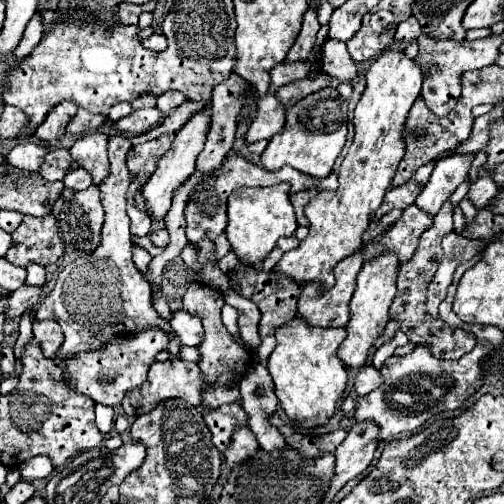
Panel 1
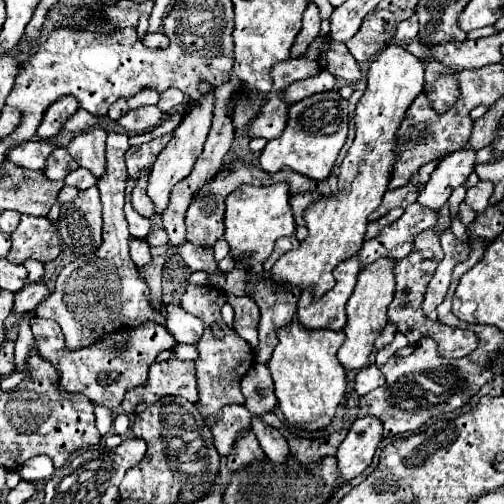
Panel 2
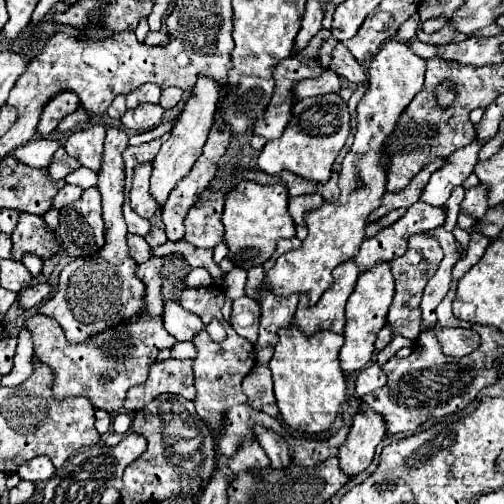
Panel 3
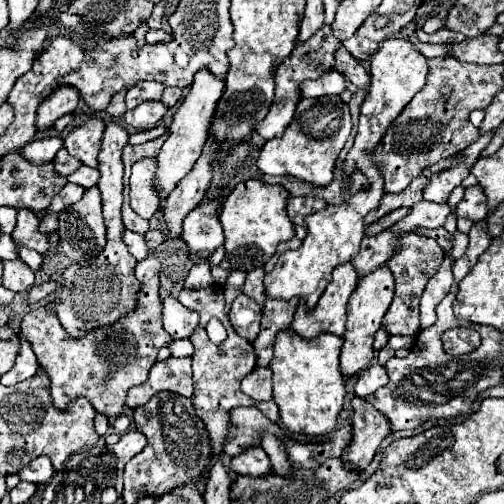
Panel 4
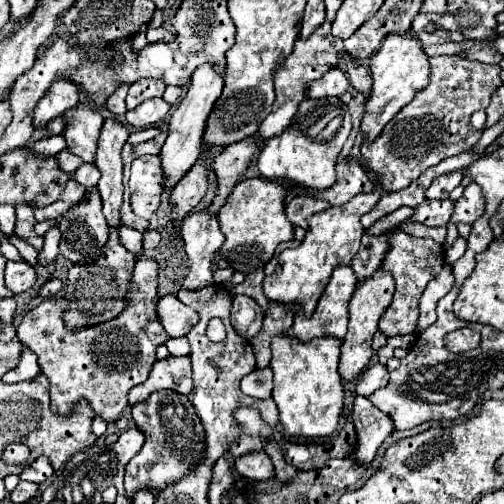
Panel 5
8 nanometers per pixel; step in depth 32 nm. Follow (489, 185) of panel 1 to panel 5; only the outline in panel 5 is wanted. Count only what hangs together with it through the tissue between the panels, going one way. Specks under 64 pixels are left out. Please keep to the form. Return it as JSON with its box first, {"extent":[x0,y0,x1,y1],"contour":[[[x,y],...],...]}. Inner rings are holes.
{"extent":[452,186,484,224],"contour":[[[468,186],[464,196],[456,202],[456,210],[452,214],[452,222],[468,222],[474,224],[484,214],[484,194],[478,186]]]}

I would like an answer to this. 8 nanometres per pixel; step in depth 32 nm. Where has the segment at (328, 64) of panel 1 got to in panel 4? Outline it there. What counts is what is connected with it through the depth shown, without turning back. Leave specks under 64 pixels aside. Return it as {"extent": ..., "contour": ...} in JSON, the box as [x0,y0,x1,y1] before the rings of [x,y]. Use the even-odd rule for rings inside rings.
{"extent":[336,46,370,90],"contour":[[[340,46],[340,52],[336,52],[336,72],[340,72],[348,82],[352,82],[356,88],[364,88],[368,90],[370,86],[370,76],[364,70],[364,66],[360,66],[348,50],[344,50],[344,46]]]}

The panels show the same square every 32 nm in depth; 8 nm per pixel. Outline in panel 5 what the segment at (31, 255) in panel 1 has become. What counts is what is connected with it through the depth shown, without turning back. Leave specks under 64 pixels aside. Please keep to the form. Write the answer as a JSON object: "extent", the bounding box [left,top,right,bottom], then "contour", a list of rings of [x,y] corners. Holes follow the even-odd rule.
{"extent":[14,204,44,250],"contour":[[[20,204],[16,206],[16,228],[14,234],[22,240],[26,240],[30,246],[34,246],[36,250],[40,250],[44,246],[44,236],[38,236],[34,232],[36,226],[36,218],[34,218],[34,208],[28,204]]]}

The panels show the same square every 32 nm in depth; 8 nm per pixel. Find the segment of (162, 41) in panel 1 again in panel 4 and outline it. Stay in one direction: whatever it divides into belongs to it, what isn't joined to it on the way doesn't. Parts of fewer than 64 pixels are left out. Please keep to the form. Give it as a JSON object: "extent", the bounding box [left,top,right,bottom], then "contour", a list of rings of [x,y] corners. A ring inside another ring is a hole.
{"extent":[146,30,172,44],"contour":[[[148,30],[148,34],[146,34],[146,44],[158,44],[158,42],[166,44],[170,40],[172,40],[172,34],[164,32],[164,30]]]}

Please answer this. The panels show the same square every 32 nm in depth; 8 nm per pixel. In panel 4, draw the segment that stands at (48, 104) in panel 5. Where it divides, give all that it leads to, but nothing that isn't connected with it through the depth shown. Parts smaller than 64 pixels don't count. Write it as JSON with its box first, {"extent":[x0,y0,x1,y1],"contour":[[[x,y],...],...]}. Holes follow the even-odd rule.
{"extent":[36,86,80,130],"contour":[[[58,86],[38,108],[38,118],[36,118],[36,128],[38,130],[50,130],[54,126],[54,122],[64,116],[70,114],[78,108],[80,96],[76,90],[72,90],[70,86]]]}

